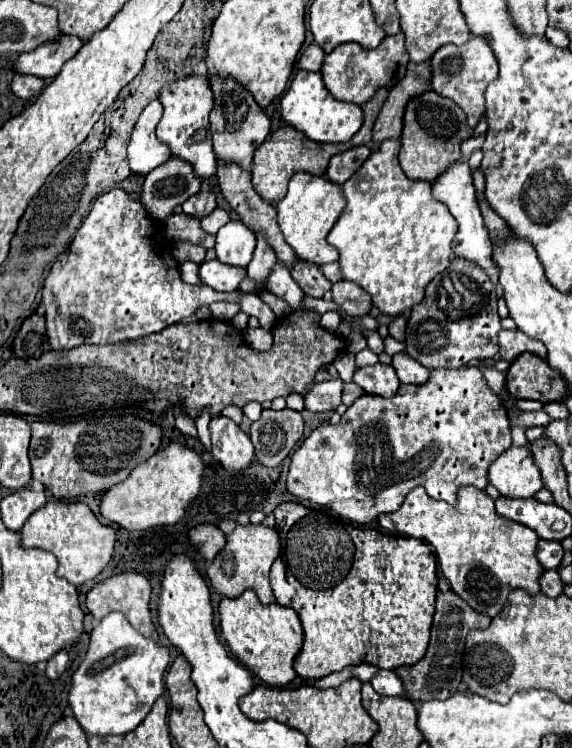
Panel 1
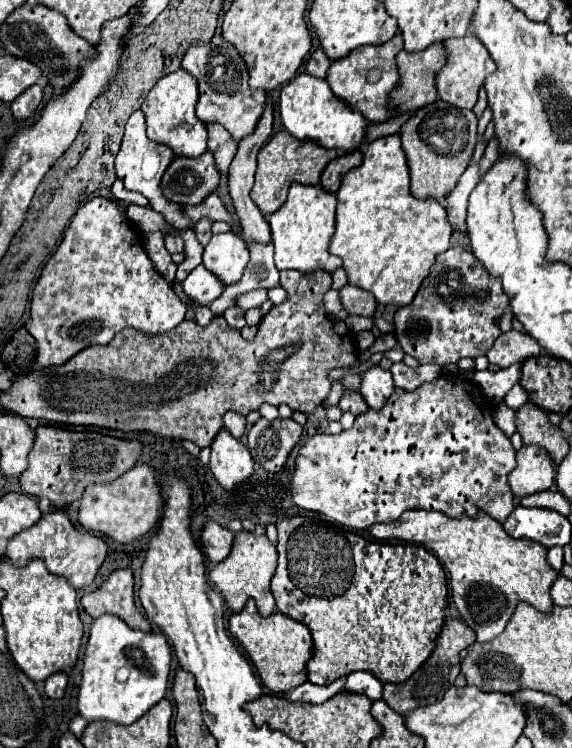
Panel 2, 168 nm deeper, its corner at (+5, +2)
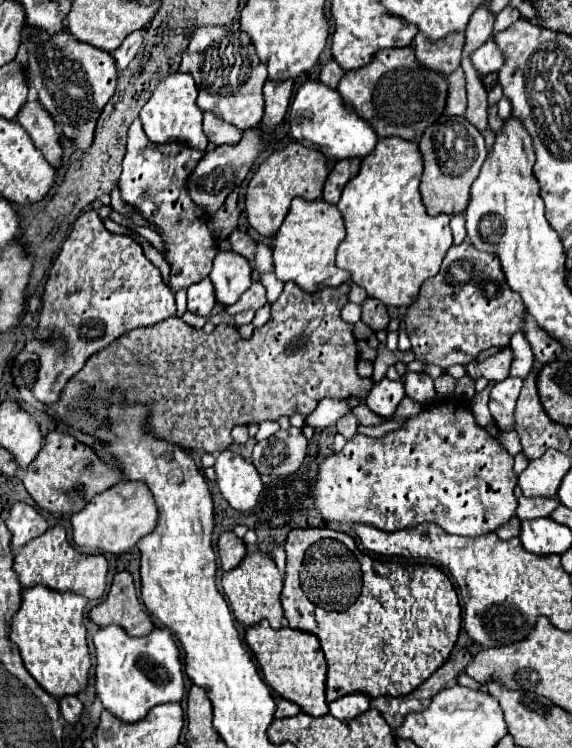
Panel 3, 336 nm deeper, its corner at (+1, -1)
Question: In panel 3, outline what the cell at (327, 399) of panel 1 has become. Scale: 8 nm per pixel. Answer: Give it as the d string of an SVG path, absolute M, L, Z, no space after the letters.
M351 413L343 415L343 417L337 421L337 431L339 431L347 441L351 441L351 439L355 437L357 427L359 427L359 423L357 423L357 419L355 419Z

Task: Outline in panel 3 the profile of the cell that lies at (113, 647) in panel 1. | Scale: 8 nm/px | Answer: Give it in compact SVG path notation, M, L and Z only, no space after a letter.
M107 625L95 633L93 645L97 655L95 689L103 707L115 717L135 723L143 719L151 707L183 699L185 681L179 659L181 653L167 627L157 627L143 637L129 637L121 627Z

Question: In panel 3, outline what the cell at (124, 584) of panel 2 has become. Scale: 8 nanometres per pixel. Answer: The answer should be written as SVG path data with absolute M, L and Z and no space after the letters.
M119 571L113 579L107 599L89 611L89 619L99 625L119 625L131 637L141 637L153 631L149 615L137 601L133 577L129 571Z

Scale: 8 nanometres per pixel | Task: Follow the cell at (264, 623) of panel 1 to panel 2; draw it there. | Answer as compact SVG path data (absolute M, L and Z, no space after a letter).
M247 600L245 608L241 612L237 612L237 614L233 612L229 616L229 632L241 644L241 648L247 652L249 660L257 668L261 682L271 692L289 692L307 680L305 662L311 656L313 640L311 640L311 632L305 624L299 624L297 620L283 616L281 612L275 612L275 614L263 618L257 612L255 602Z

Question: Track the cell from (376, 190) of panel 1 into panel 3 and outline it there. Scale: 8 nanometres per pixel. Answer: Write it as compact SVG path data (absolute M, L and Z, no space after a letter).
M397 137L379 139L377 147L361 159L359 173L347 183L343 195L337 203L347 227L347 237L337 249L335 265L341 269L351 271L351 281L363 287L369 297L379 299L383 305L411 305L419 295L419 287L425 279L439 273L441 261L447 249L453 245L453 235L449 229L449 217L427 215L421 193L419 193L419 179L423 173L423 157L415 141L405 141Z

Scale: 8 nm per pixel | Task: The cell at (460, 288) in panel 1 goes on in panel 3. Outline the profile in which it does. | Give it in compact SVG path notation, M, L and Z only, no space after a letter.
M463 241L461 245L453 245L447 251L441 271L421 285L419 297L407 309L405 329L409 333L413 353L417 355L417 359L447 369L457 363L463 365L475 361L477 355L489 347L507 347L511 335L521 331L525 313L527 311L521 297L515 291L511 291L505 281L499 257L495 253L477 251L469 241Z

